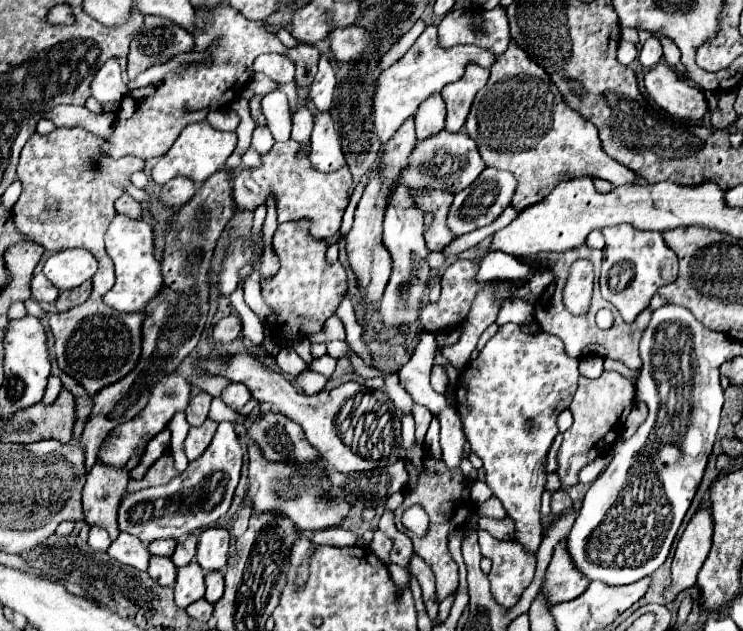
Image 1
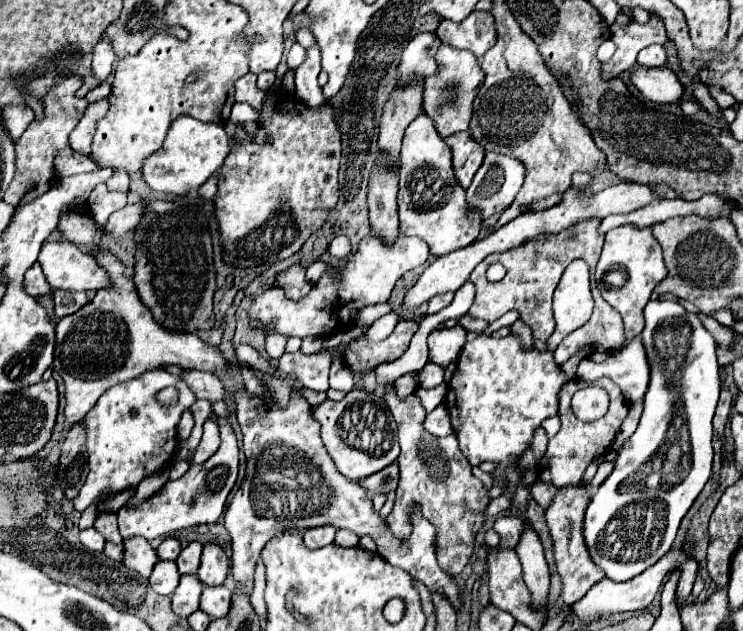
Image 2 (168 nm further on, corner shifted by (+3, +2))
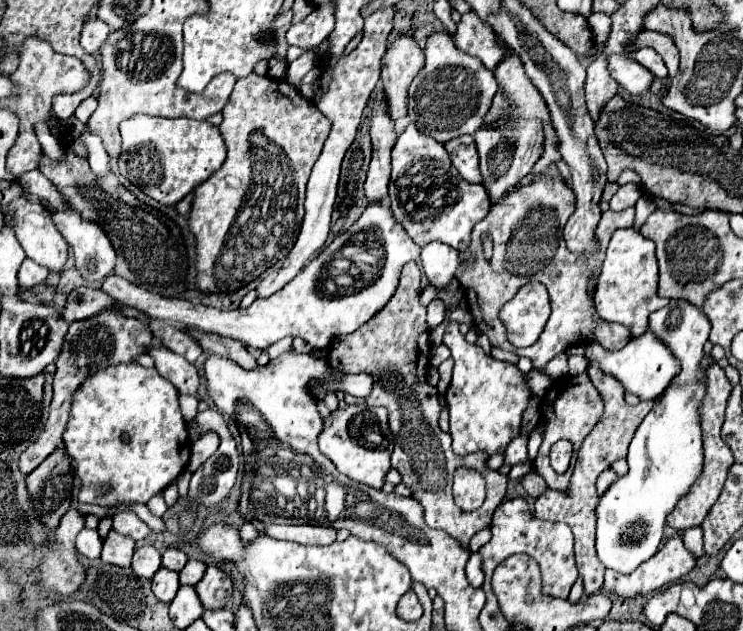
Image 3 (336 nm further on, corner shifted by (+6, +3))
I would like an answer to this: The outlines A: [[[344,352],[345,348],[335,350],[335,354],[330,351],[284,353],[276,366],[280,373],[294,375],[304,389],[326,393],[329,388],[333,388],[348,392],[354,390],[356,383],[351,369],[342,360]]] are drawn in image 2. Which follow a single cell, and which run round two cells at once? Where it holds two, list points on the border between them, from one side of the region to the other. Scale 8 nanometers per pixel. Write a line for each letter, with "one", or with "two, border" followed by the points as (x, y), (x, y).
A: two, border (341, 357), (337, 355), (329, 366), (327, 381), (330, 387)

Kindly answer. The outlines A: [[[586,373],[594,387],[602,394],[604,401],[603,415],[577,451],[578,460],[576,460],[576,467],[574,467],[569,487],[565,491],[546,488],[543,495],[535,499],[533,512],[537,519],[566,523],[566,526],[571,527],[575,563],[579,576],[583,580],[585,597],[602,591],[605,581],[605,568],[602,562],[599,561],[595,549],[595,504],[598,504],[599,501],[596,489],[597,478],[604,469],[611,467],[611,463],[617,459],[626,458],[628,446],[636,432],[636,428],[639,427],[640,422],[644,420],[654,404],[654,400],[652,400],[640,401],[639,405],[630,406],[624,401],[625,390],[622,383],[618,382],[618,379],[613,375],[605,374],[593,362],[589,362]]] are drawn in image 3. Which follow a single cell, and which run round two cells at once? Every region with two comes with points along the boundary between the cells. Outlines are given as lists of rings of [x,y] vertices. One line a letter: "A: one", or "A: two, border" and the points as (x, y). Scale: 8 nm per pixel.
A: one

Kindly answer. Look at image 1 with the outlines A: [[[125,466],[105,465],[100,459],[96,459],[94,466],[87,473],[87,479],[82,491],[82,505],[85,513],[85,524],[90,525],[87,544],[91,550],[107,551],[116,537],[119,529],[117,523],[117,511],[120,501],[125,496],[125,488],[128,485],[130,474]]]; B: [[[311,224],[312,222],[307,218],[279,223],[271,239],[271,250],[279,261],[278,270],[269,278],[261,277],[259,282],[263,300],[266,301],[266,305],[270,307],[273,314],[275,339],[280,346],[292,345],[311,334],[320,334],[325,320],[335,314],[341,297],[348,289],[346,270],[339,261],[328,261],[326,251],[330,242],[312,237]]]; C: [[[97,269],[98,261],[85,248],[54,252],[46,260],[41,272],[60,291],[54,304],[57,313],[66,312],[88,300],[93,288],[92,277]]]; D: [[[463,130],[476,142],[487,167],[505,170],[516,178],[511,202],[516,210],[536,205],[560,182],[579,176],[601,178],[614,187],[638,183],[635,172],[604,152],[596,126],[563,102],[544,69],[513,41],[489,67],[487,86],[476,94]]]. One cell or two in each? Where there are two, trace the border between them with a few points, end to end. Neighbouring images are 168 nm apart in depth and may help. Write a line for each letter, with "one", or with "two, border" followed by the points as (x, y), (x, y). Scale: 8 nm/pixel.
A: two, border (90, 525), (101, 525), (112, 541)
B: one
C: two, border (91, 279), (86, 279), (75, 287), (60, 291)
D: one

